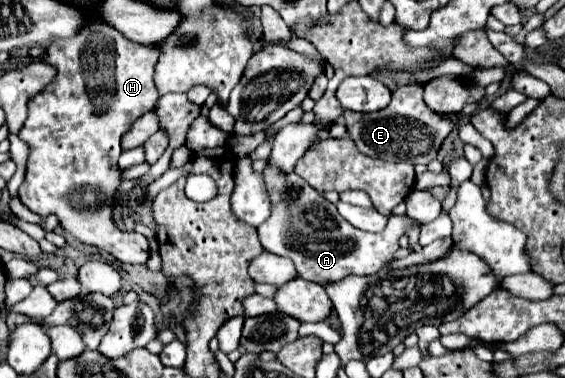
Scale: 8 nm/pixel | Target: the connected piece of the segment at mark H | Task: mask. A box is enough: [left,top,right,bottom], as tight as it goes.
[19,23,159,263]

